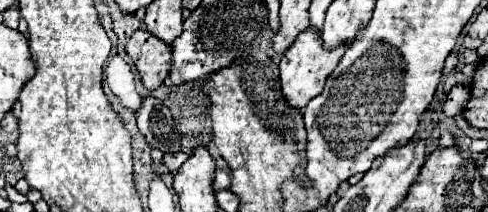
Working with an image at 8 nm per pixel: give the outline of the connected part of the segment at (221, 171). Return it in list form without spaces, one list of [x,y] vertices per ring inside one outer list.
[[[222,157],[216,159],[216,177],[214,177],[214,189],[222,191],[230,187],[230,167]]]

